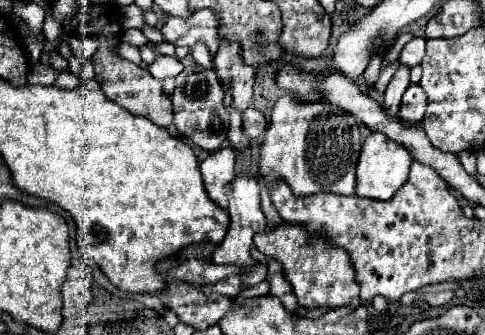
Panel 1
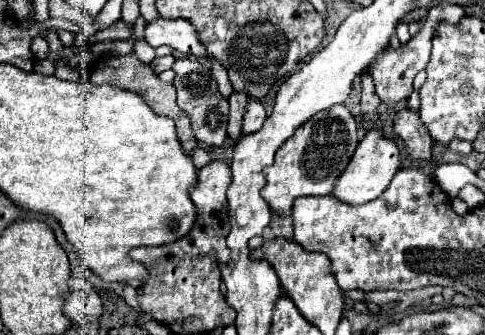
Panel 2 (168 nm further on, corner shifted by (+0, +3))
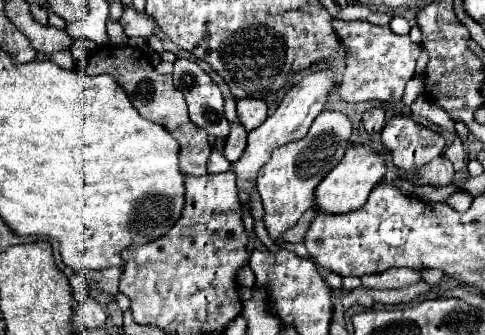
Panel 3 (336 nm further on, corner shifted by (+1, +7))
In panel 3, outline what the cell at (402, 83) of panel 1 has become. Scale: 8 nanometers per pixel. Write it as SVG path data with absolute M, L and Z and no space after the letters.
M350 146L344 152L342 162L338 162L330 170L330 176L326 176L326 180L322 180L322 184L318 184L316 208L326 214L346 214L346 212L362 208L368 200L370 190L382 180L384 172L386 172L386 164L384 164L382 154L370 152L366 146Z

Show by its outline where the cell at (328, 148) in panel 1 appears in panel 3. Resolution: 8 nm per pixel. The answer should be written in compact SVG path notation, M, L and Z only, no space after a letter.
M322 112L306 138L280 146L272 152L272 158L258 172L258 192L264 204L264 226L272 240L278 240L288 228L292 228L300 216L314 206L314 188L318 182L342 160L352 122L340 112Z

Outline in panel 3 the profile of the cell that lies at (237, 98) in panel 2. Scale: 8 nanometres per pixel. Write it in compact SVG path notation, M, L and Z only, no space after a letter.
M230 124L230 134L228 134L226 146L224 146L224 156L228 162L234 162L242 156L244 148L246 148L246 136L248 136L248 132L240 124Z

